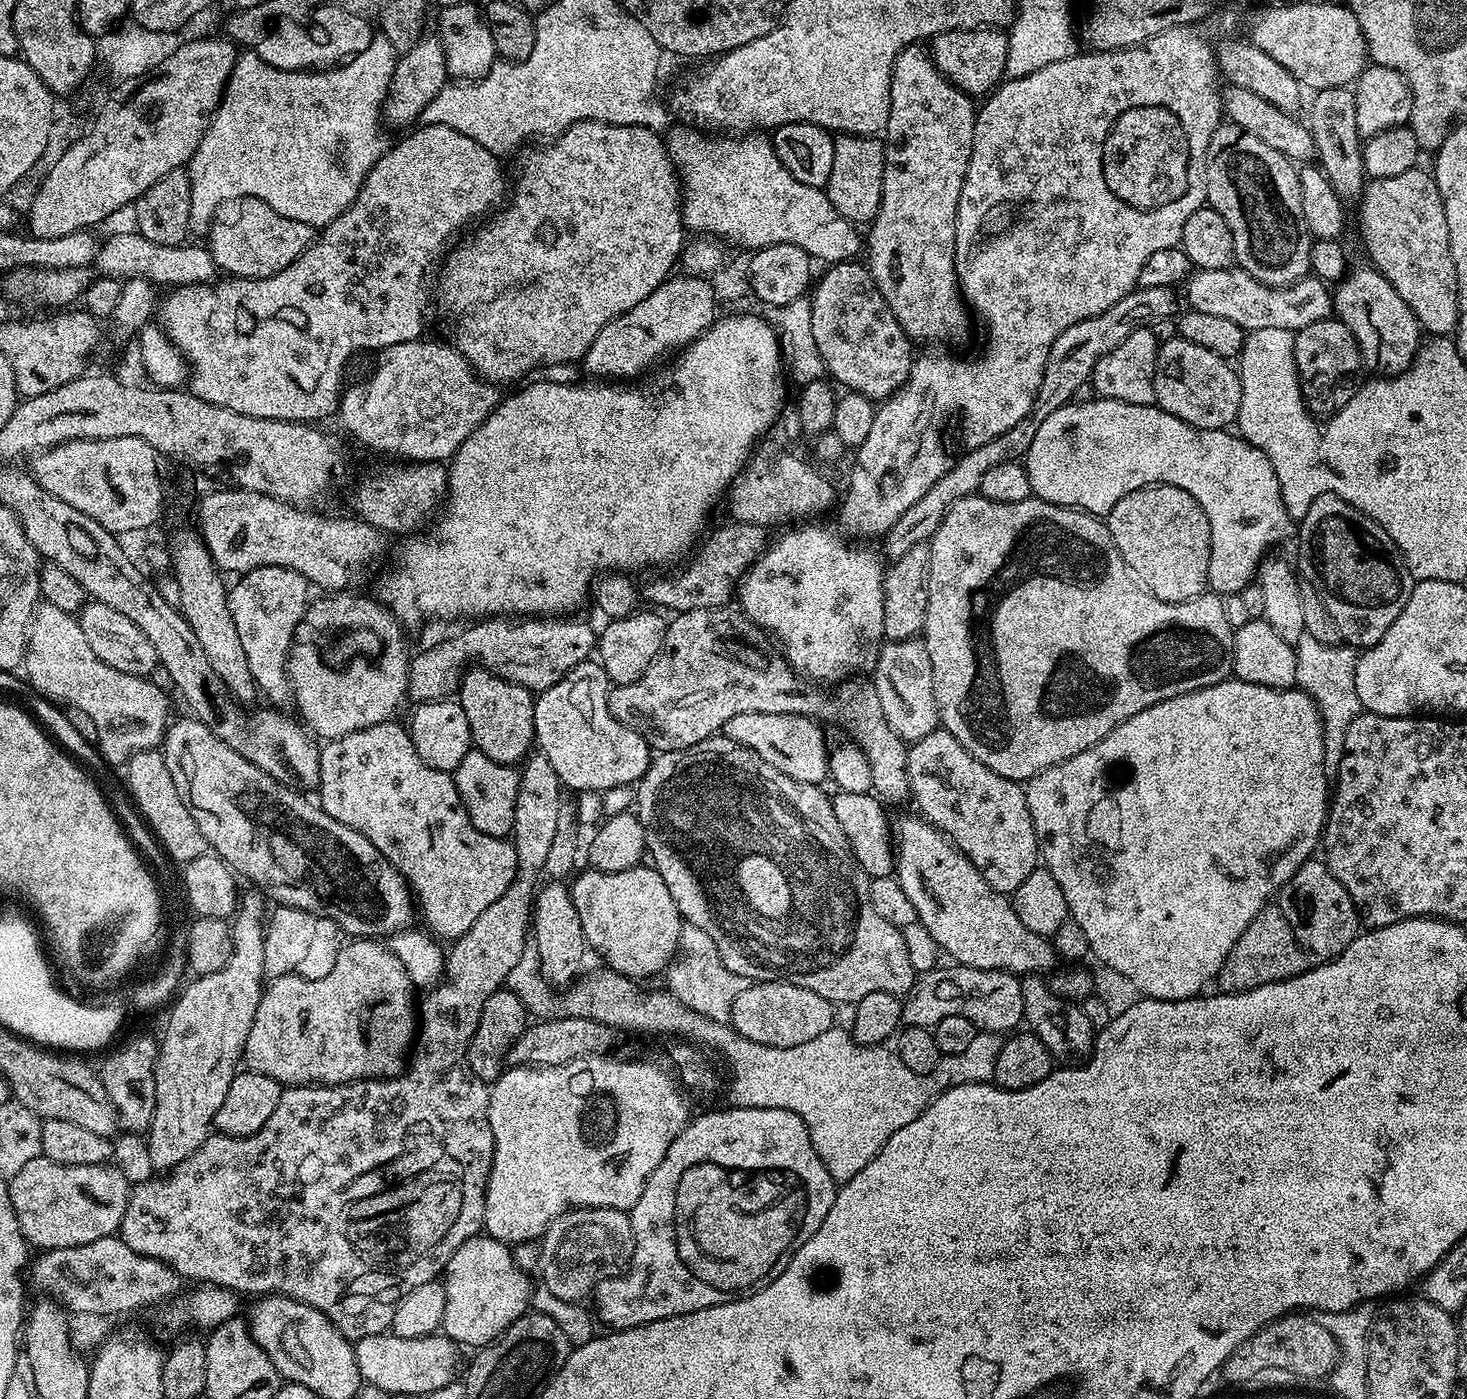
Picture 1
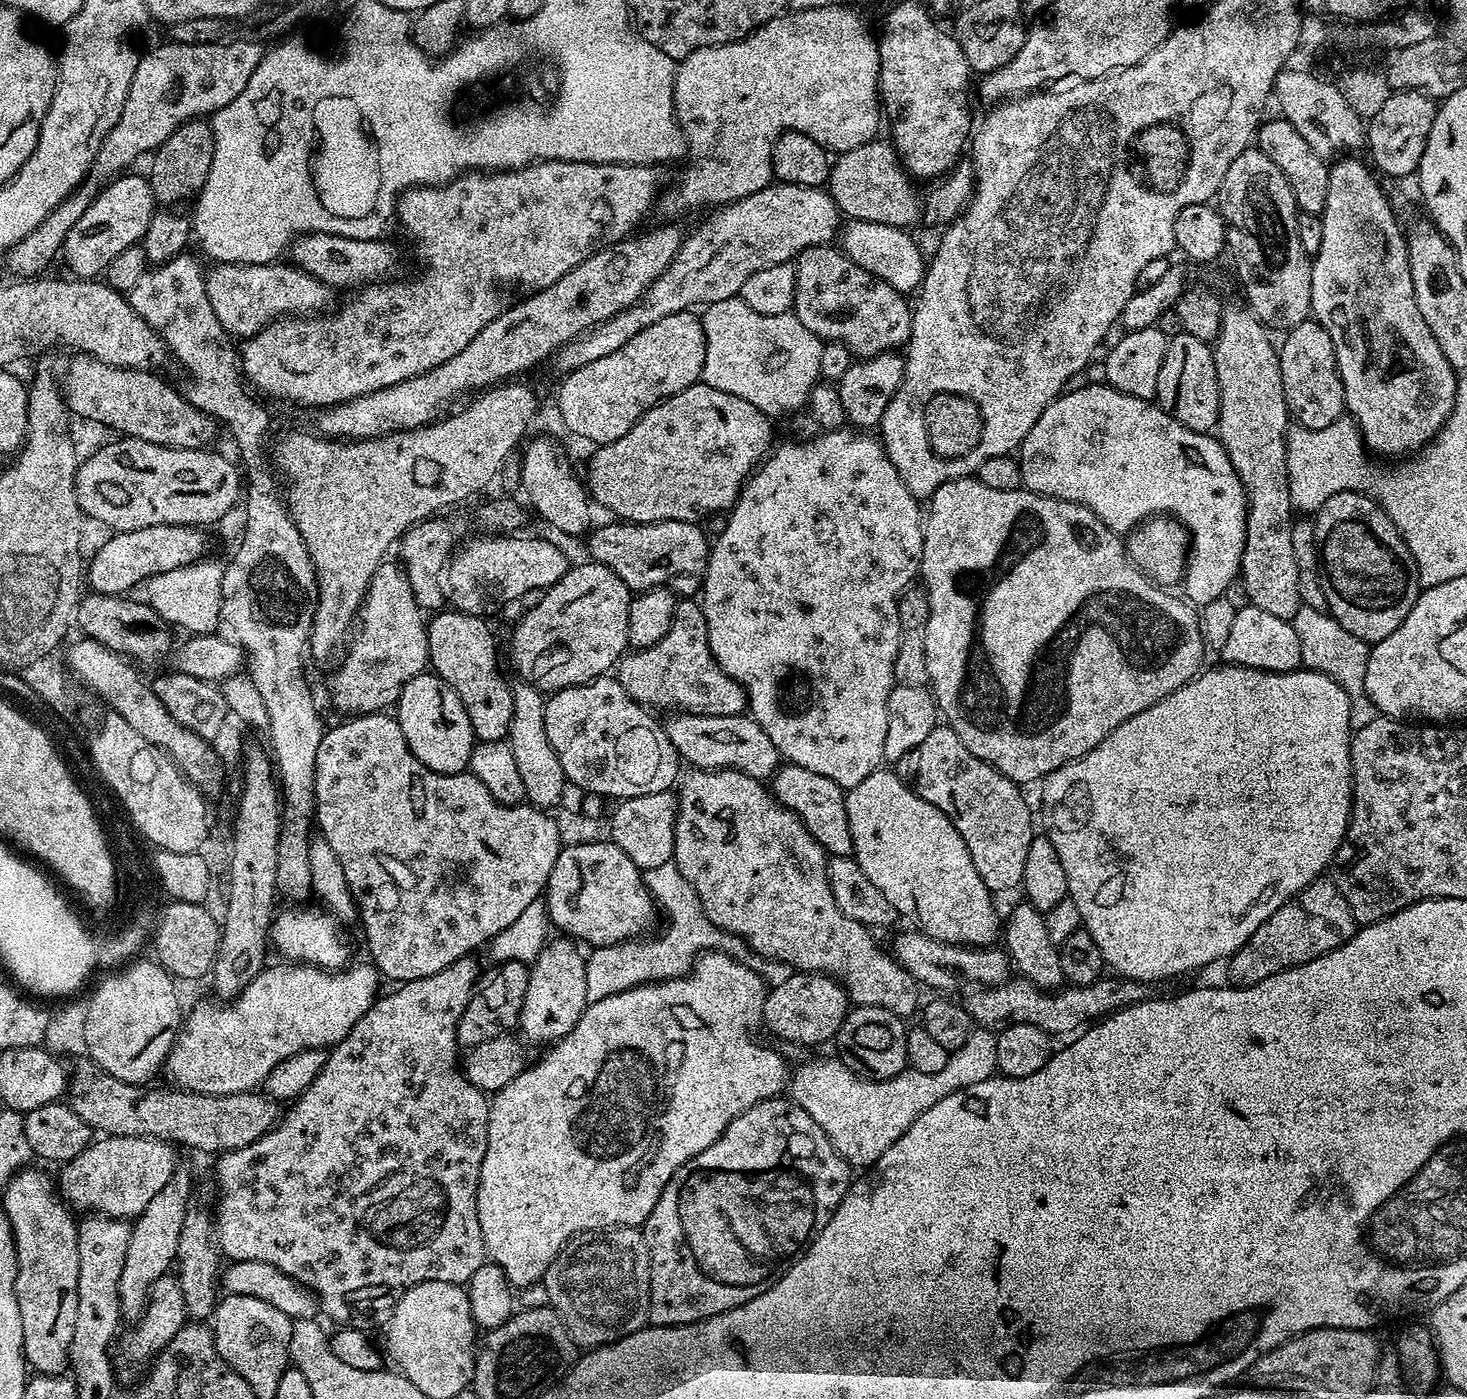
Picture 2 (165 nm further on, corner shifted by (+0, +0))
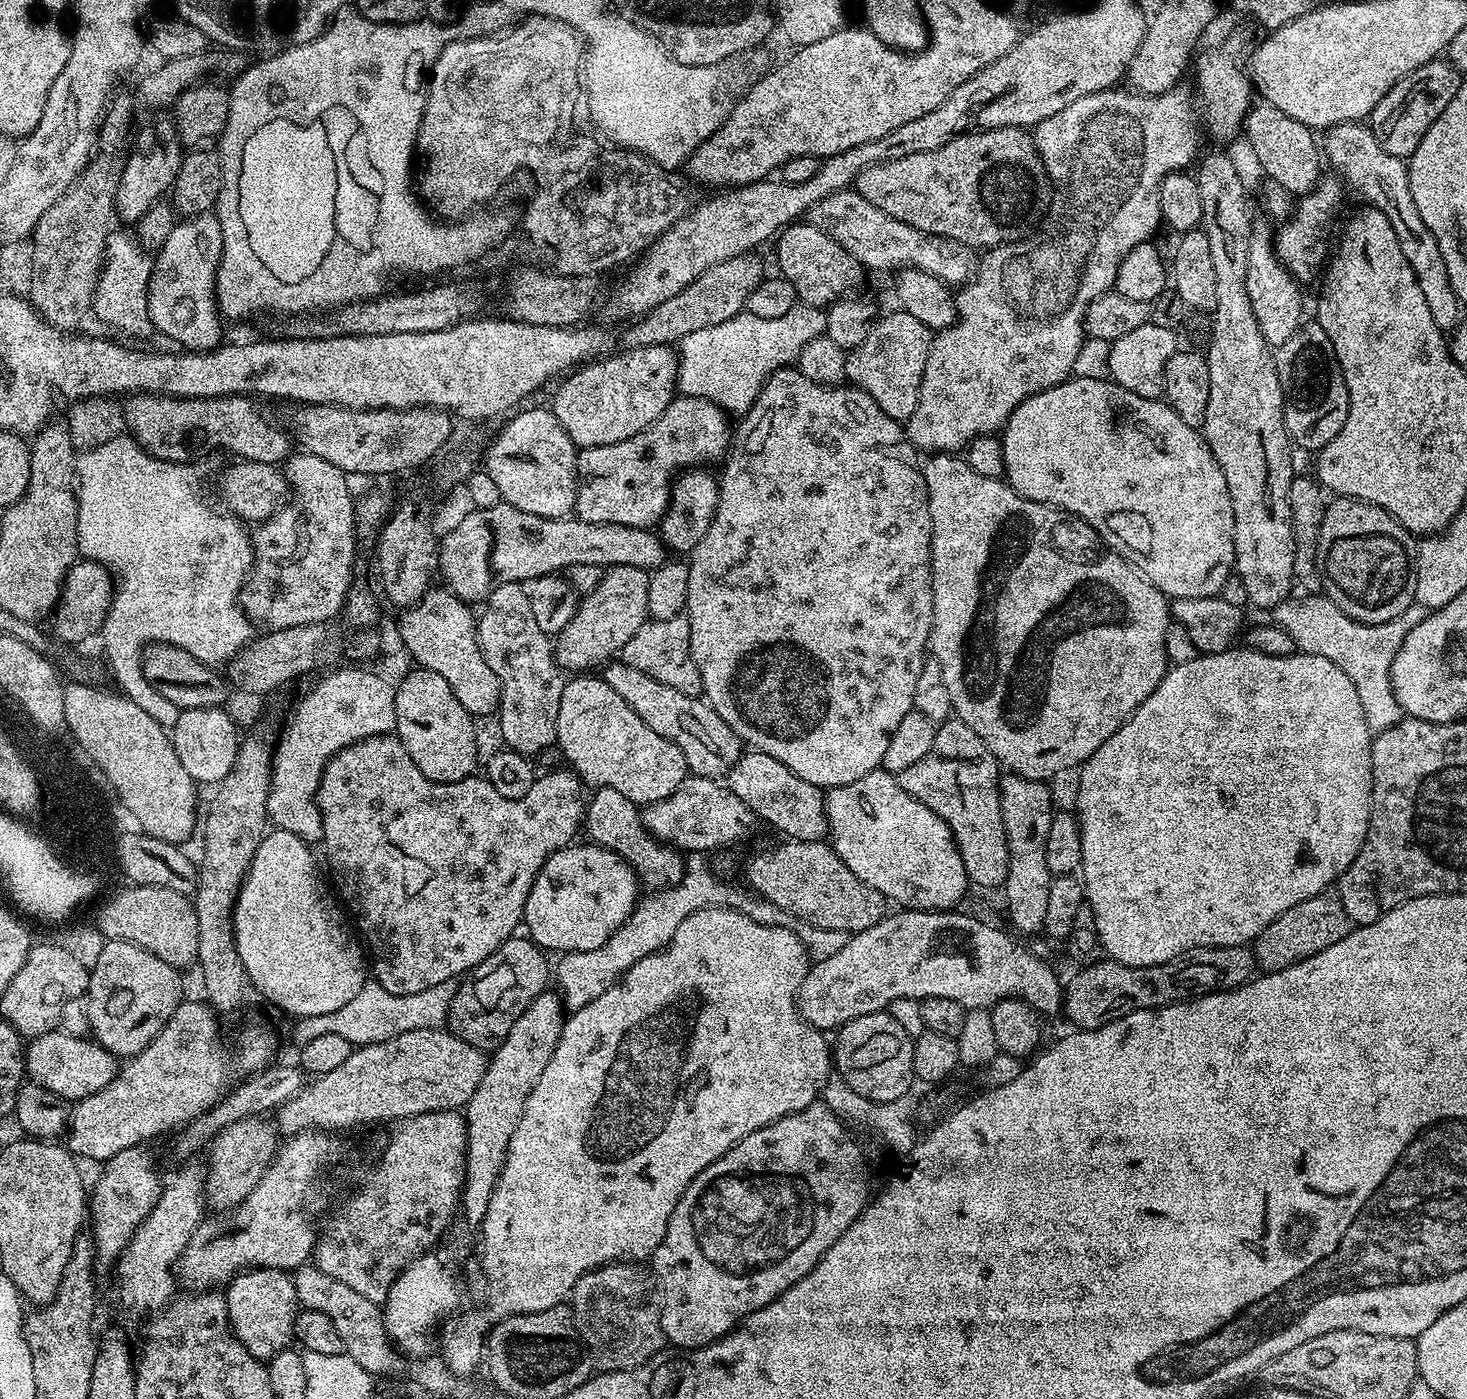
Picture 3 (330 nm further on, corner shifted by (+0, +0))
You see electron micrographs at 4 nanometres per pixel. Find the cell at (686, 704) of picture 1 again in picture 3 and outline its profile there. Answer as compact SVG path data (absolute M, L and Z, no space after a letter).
M687 615L645 620L631 636L630 642L626 642L622 660L634 666L634 670L642 670L642 674L650 674L650 678L658 678L662 686L674 686L674 690L687 696L699 697L704 691L702 674L698 674L698 666L690 654L690 622Z

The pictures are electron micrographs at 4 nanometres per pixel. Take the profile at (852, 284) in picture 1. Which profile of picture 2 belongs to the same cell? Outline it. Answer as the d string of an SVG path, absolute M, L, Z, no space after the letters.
M832 246L803 248L796 257L794 314L821 341L846 345L853 357L867 358L900 350L912 332L912 308L905 293L894 290Z

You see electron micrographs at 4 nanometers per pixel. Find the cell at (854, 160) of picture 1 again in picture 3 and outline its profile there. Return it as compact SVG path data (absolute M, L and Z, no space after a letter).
M985 128L955 136L938 150L926 150L926 154L906 154L906 158L894 158L862 170L858 174L854 191L862 194L866 202L878 206L882 214L914 226L914 230L926 230L926 234L938 234L942 238L954 238L973 250L997 248L999 244L1011 244L1013 240L1027 237L1036 223L1045 219L1048 205L1052 203L1054 189L1038 154L1031 135L1022 128Z

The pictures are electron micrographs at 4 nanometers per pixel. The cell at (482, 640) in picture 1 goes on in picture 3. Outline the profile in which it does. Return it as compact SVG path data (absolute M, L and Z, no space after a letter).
M614 566L605 571L604 577L598 582L593 592L587 593L579 601L573 620L558 633L554 640L556 663L568 674L584 674L589 670L599 669L613 658L623 653L626 642L649 619L646 606L646 590L648 589L649 573L638 566Z

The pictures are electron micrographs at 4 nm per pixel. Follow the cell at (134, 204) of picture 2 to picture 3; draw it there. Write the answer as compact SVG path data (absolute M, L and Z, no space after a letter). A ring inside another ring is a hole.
M156 114L152 124L144 124L140 133L135 133L134 143L124 161L124 172L116 191L115 215L129 222L135 222L150 210L150 206L161 203L163 194L171 193L172 183L178 178L178 170L184 161L185 145L176 133L176 125L164 114ZM136 140L136 145L135 144ZM133 147L133 148L132 148ZM132 152L132 153L131 153Z

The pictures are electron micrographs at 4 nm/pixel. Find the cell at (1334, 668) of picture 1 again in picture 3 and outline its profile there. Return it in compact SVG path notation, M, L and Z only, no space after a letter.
M1293 594L1288 599L1276 604L1270 610L1271 623L1281 628L1293 639L1295 647L1306 654L1314 654L1318 658L1327 658L1334 662L1354 682L1354 690L1358 690L1358 699L1362 701L1362 714L1366 714L1366 726L1373 734L1382 730L1390 730L1402 719L1402 709L1398 698L1392 689L1392 663L1410 630L1418 626L1428 617L1429 609L1423 608L1421 604L1413 602L1398 614L1398 618L1390 618L1390 622L1378 622L1377 624L1363 624L1354 618L1350 618L1340 609L1334 601L1323 594Z

